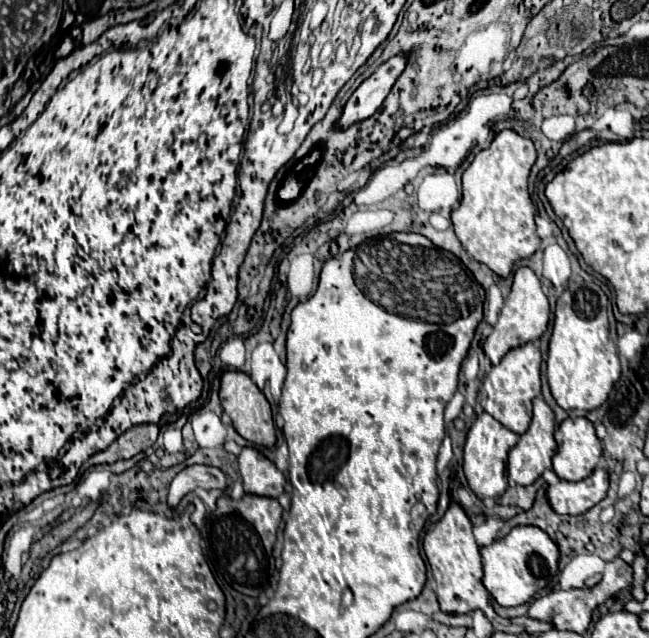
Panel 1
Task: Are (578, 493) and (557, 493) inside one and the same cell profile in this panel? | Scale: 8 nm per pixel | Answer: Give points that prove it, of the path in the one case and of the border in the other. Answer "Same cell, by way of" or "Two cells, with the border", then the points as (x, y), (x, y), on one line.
Same cell, by way of (568, 494)

